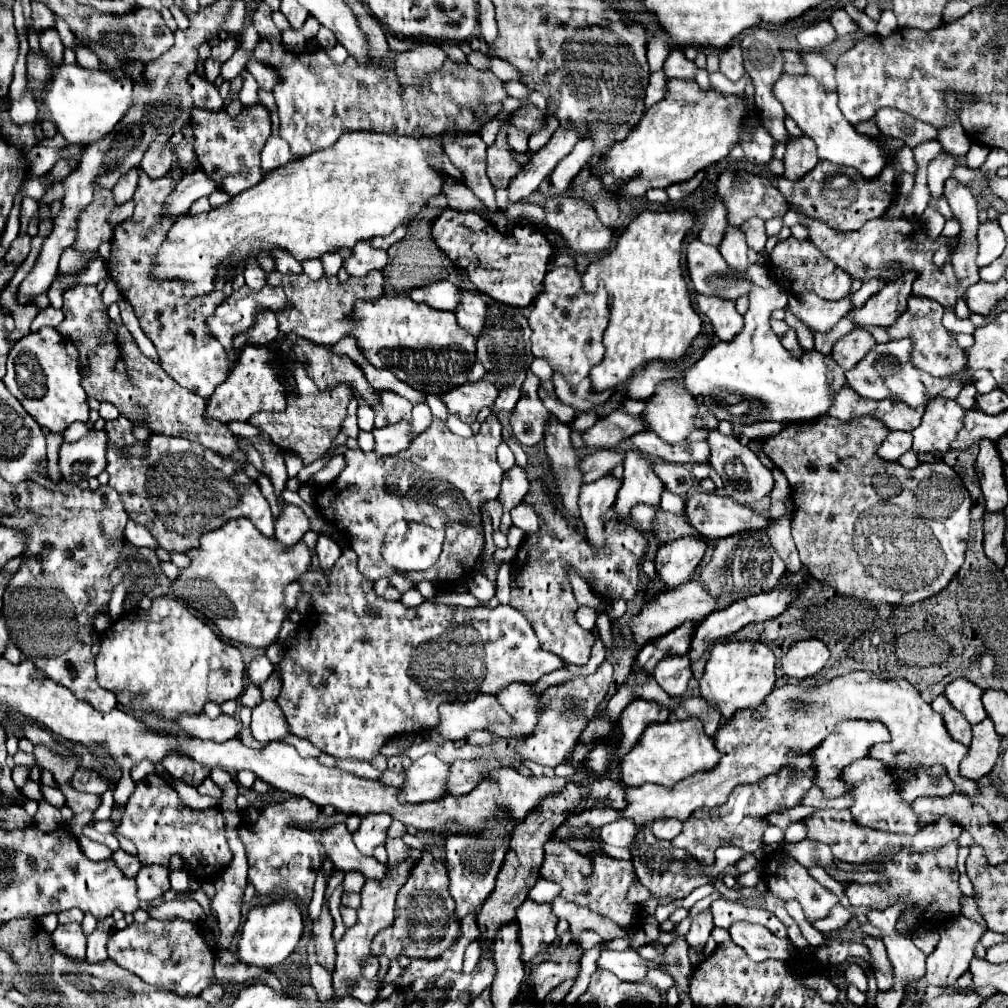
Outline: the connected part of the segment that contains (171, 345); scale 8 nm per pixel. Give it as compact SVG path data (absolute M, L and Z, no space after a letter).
M171 172L159 180L151 180L147 178L147 174L139 174L139 186L133 198L135 214L129 220L115 226L113 240L111 240L111 254L105 266L109 270L109 278L117 284L121 296L129 300L131 306L135 308L135 314L139 318L143 332L155 344L161 368L175 382L179 382L179 386L187 390L195 390L195 394L209 398L215 386L219 386L219 382L227 378L229 364L231 364L227 358L227 350L219 346L217 338L211 336L207 328L207 318L225 300L225 294L223 294L225 268L217 266L213 292L197 296L189 302L183 296L183 288L185 288L183 282L179 280L165 282L155 278L153 252L157 250L157 244L163 242L163 238L167 236L167 230L175 222L175 216L163 214L165 198L173 192L173 188L175 188L175 178Z

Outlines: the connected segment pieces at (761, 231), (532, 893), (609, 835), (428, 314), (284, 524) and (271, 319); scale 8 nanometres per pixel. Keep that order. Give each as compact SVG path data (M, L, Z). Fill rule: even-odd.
M749 218L749 220L743 222L739 228L741 228L741 232L743 232L745 238L747 238L747 246L749 246L751 250L761 252L763 246L765 246L765 240L767 240L763 220L761 220L761 218Z
M537 880L537 884L529 890L527 896L533 902L551 902L557 894L559 894L559 886L555 886L553 882L547 882L547 880Z
M625 818L615 820L601 828L601 838L611 846L631 846L631 838L635 836L635 824L627 822Z
M381 296L377 300L357 302L355 310L351 312L353 320L359 320L359 326L351 332L357 338L359 350L375 368L391 368L403 382L415 386L425 394L445 394L447 390L461 386L467 382L467 374L475 364L475 338L469 336L459 324L455 322L455 314L447 314L443 310L431 310L427 304L413 302L411 298L399 296Z
M285 504L281 514L275 518L275 538L285 546L293 546L295 542L299 542L307 530L309 520L295 504Z
M261 310L261 312L257 312L257 316L255 316L253 330L241 332L241 334L233 340L233 348L239 350L239 342L241 342L241 346L243 346L245 342L267 346L267 344L271 344L277 336L279 336L279 330L277 330L275 312L271 312L271 310Z

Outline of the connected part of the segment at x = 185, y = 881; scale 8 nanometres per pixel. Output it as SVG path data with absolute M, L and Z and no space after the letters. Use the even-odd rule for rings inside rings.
M175 870L175 872L169 874L169 882L171 882L171 890L185 892L185 890L189 890L191 878L189 878L189 874L185 870Z

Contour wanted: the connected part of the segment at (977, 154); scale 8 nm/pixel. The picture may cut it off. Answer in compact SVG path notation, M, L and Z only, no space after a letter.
M973 142L969 152L966 154L967 166L973 169L981 166L985 162L990 150L991 149L988 146L983 146L983 144Z

